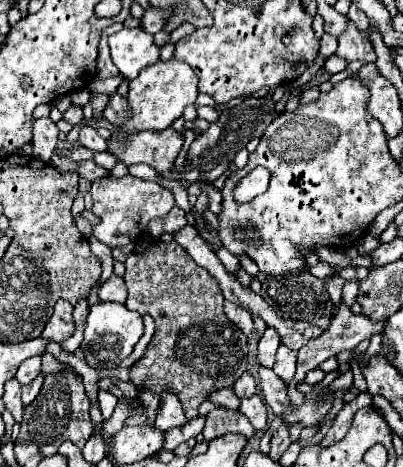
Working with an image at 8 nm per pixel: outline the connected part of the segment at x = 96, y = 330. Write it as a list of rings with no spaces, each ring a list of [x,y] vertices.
[[[95,303],[85,319],[85,339],[81,351],[85,361],[95,369],[115,369],[125,357],[131,355],[135,343],[143,335],[143,317],[137,311],[129,311],[121,303]]]

